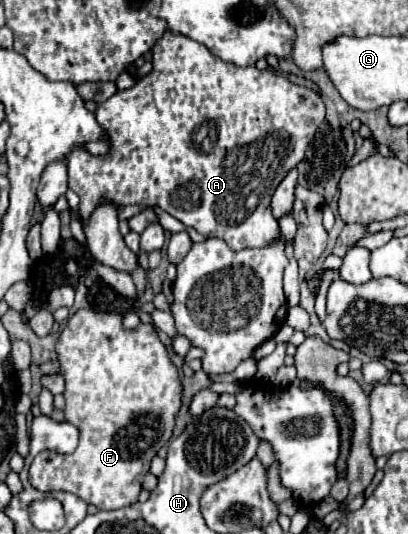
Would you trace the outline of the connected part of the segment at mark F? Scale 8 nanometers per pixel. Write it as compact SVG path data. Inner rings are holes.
M78 309L68 319L56 341L56 355L66 379L64 417L70 425L78 427L80 443L72 455L58 455L52 451L40 453L30 465L30 483L44 493L70 491L98 509L122 509L136 503L150 461L156 449L168 443L176 425L176 415L182 407L178 367L158 339L154 325L140 323L134 329L124 329L120 313L100 313L92 309Z

